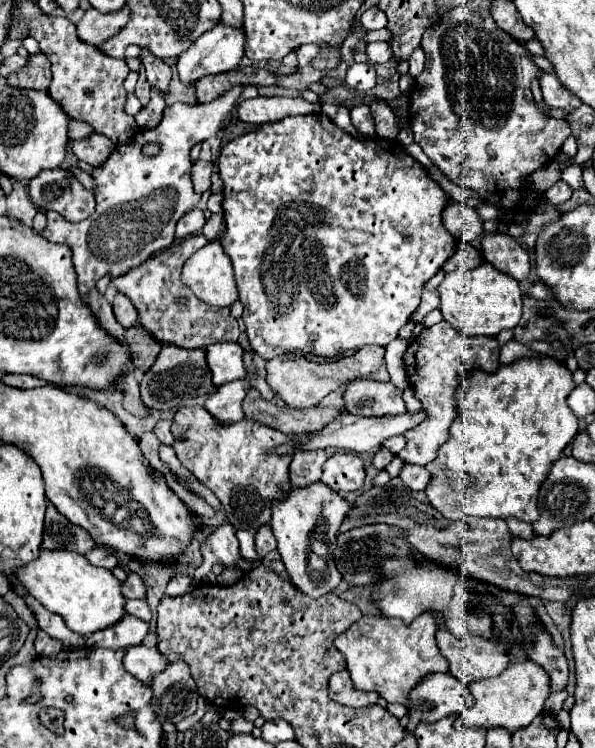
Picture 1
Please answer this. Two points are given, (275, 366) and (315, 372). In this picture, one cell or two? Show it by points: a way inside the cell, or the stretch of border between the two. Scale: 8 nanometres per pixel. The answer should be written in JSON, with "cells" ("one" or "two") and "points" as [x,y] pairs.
{"cells":"one","points":[[294,375]]}

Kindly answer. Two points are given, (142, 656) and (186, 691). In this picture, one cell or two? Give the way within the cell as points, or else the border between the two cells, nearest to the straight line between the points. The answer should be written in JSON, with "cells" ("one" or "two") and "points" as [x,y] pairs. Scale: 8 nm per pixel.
{"cells":"two","points":[[150,686],[152,679],[156,676],[156,673],[159,673],[161,670],[164,670],[168,666],[168,662]]}

